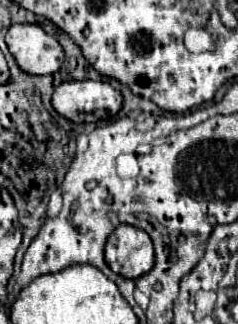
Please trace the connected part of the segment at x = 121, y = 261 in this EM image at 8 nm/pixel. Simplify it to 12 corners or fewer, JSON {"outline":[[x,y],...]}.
{"outline":[[120,224],[106,242],[112,272],[136,280],[152,270],[150,236]]}

